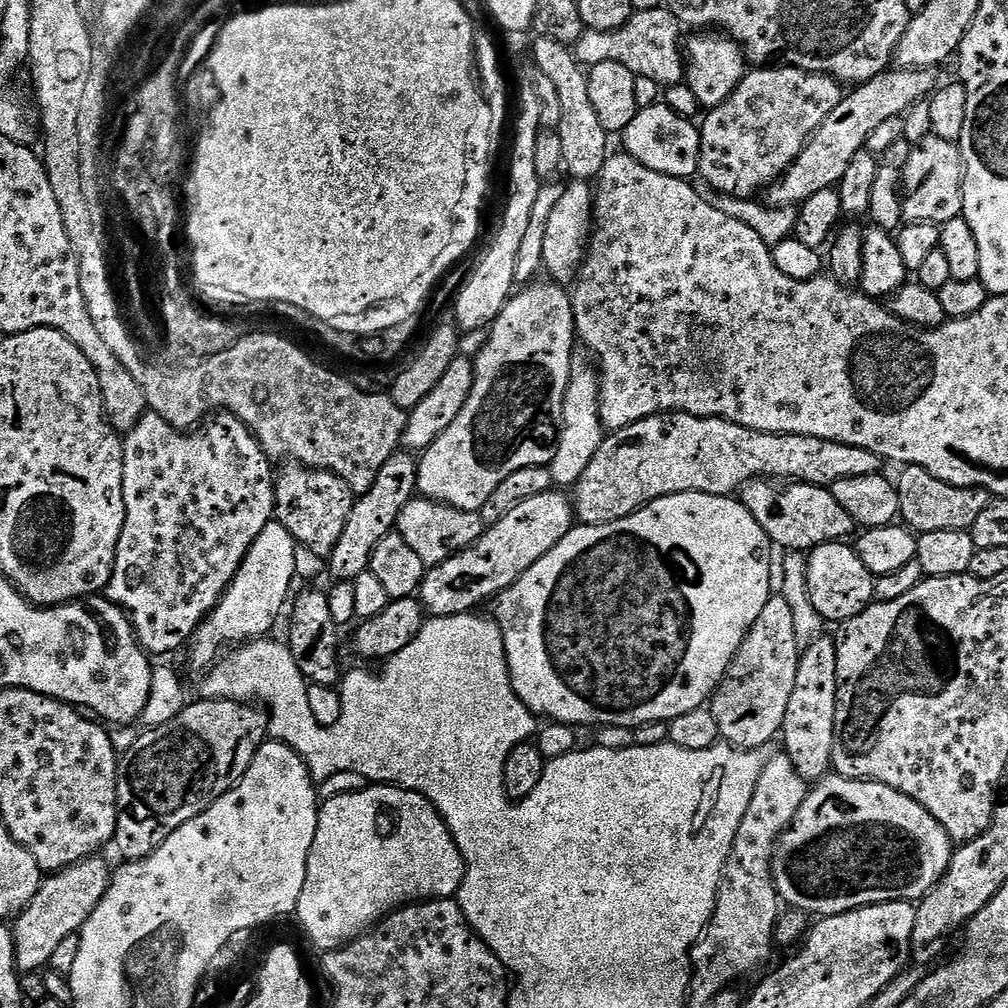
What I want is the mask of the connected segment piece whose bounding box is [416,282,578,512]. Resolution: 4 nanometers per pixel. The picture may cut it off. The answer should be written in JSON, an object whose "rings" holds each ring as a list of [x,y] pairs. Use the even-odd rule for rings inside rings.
{"rings":[[[553,282],[538,283],[521,287],[490,325],[484,349],[474,356],[474,379],[466,406],[462,406],[458,418],[454,418],[447,430],[429,448],[423,449],[419,457],[416,487],[421,497],[458,510],[479,512],[486,498],[490,498],[514,470],[551,465],[560,442],[564,399],[574,363],[572,347],[577,347],[578,337],[571,295]]]}

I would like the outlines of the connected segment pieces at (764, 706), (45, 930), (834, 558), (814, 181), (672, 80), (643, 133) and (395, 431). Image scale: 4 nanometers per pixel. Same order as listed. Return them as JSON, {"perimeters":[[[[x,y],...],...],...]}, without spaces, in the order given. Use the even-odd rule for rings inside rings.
{"perimeters":[[[[773,594],[762,606],[762,614],[758,614],[758,622],[748,628],[742,646],[734,654],[722,682],[710,697],[710,707],[714,714],[714,722],[718,722],[720,740],[734,748],[760,750],[772,739],[781,735],[786,706],[790,706],[790,694],[794,694],[794,678],[798,678],[798,662],[802,645],[798,642],[798,634],[794,634],[794,614],[790,614],[790,606],[786,598]]],[[[100,859],[81,860],[62,872],[51,873],[41,883],[38,894],[34,894],[34,898],[24,907],[14,924],[16,967],[21,973],[47,969],[62,938],[79,933],[84,927],[88,915],[96,909],[110,883],[110,867]]],[[[848,542],[823,544],[807,553],[808,589],[810,602],[814,602],[814,610],[826,622],[843,622],[854,618],[863,608],[874,600],[874,577],[866,566],[862,566],[862,558],[858,558],[855,547]]],[[[897,67],[853,87],[842,98],[842,102],[838,102],[838,106],[834,106],[834,110],[822,118],[822,126],[814,130],[802,154],[798,154],[783,176],[767,189],[767,206],[796,208],[814,198],[818,190],[836,188],[842,174],[846,174],[846,166],[850,166],[854,154],[865,151],[868,136],[874,134],[875,128],[882,126],[882,122],[887,122],[889,118],[903,117],[913,104],[931,97],[938,87],[936,75],[935,71],[926,68]]],[[[667,6],[644,11],[633,11],[630,22],[613,32],[586,30],[574,45],[577,62],[585,69],[598,66],[598,62],[622,62],[626,70],[637,77],[654,78],[662,86],[679,84],[686,76],[686,60],[682,55],[682,25]]],[[[660,102],[649,108],[639,109],[634,122],[630,122],[630,126],[626,126],[622,133],[623,151],[658,174],[695,177],[700,167],[700,130],[692,123],[689,117],[674,114],[674,110]]],[[[256,332],[253,336],[244,334],[235,344],[222,350],[222,354],[207,356],[193,365],[193,368],[180,368],[177,372],[159,372],[156,368],[136,372],[136,381],[151,411],[181,430],[195,429],[198,424],[196,416],[203,412],[228,412],[255,434],[262,450],[273,461],[292,456],[288,458],[303,467],[335,472],[338,480],[344,480],[350,486],[353,497],[368,493],[370,486],[374,486],[374,478],[378,478],[378,470],[386,466],[404,439],[408,412],[397,406],[391,395],[379,396],[376,390],[358,390],[351,379],[344,377],[343,380],[338,373],[315,364],[298,345],[291,344],[284,336],[275,336],[272,332]]]]}

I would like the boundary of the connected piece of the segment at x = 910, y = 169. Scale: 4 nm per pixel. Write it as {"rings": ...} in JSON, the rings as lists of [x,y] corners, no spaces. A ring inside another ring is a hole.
{"rings":[[[930,135],[913,147],[910,162],[902,169],[902,207],[904,220],[910,224],[930,222],[945,224],[963,213],[962,186],[964,167],[960,149],[951,140]]]}

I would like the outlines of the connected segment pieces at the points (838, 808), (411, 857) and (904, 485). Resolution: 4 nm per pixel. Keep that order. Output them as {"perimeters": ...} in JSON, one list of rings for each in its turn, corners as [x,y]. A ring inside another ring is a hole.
{"perimeters":[[[[829,774],[809,791],[806,802],[802,802],[794,822],[780,835],[780,841],[776,844],[776,849],[772,855],[772,877],[774,878],[776,895],[789,909],[811,914],[816,918],[837,916],[838,914],[853,912],[856,908],[865,908],[871,904],[885,904],[895,900],[909,902],[923,900],[924,895],[946,874],[946,870],[952,861],[953,851],[953,842],[946,834],[944,827],[937,822],[934,814],[930,814],[918,802],[914,802],[914,798],[910,798],[885,784],[875,784],[873,780],[848,780],[844,776]]],[[[372,784],[357,792],[325,800],[319,805],[319,810],[318,830],[314,834],[314,846],[310,850],[310,858],[306,866],[306,882],[302,886],[302,894],[295,915],[300,916],[300,924],[304,927],[305,934],[320,947],[320,950],[335,950],[343,948],[345,944],[351,944],[353,940],[357,940],[359,936],[379,924],[388,913],[395,912],[396,909],[404,907],[409,902],[451,900],[459,893],[460,884],[464,880],[464,859],[446,822],[438,814],[436,807],[420,792],[411,792],[394,784]]],[[[910,464],[901,467],[899,472],[900,477],[894,480],[900,507],[899,519],[917,534],[934,530],[967,532],[990,503],[990,493],[985,488],[950,486],[950,482],[934,478],[934,474],[922,470],[922,466]]]]}

